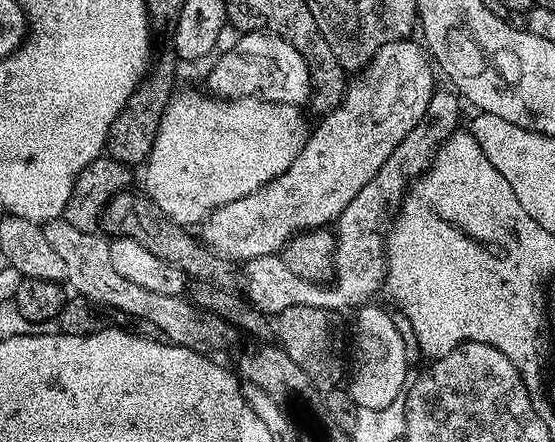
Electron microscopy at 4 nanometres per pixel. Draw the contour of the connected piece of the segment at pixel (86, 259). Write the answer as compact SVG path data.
M65 219L50 221L45 225L48 244L60 255L66 272L65 284L80 297L86 297L99 307L107 305L127 313L127 318L149 319L155 327L160 327L163 338L171 345L188 347L202 351L214 351L221 345L230 345L236 336L233 325L220 317L204 315L203 310L185 296L159 295L157 291L147 291L137 283L124 279L112 268L112 258L108 256L110 241L97 232L85 233L72 227Z

